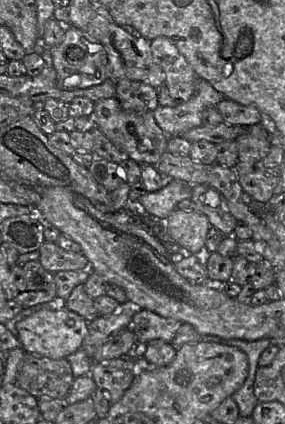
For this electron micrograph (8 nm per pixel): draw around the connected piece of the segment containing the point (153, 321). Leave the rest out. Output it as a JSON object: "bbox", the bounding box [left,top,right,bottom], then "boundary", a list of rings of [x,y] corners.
{"bbox":[128,309,182,347],"boundary":[[[141,309],[134,313],[128,328],[135,336],[136,347],[155,339],[171,344],[182,323],[179,320],[165,318],[152,311]]]}

